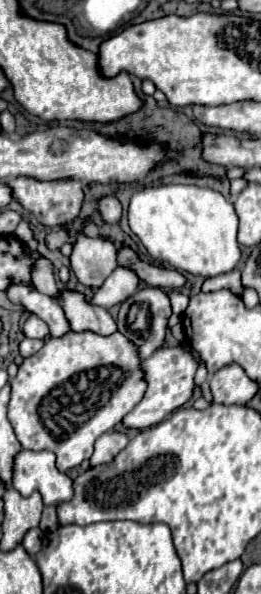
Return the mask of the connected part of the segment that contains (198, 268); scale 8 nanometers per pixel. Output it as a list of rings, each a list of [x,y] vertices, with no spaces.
[[[159,185],[133,193],[127,221],[147,253],[181,273],[215,277],[233,271],[241,259],[237,213],[219,191],[197,185]]]

